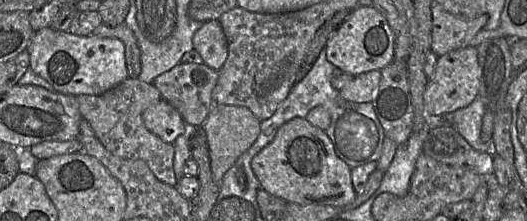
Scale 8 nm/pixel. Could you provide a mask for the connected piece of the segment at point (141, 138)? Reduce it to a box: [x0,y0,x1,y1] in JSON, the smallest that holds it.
[75,77,177,187]

